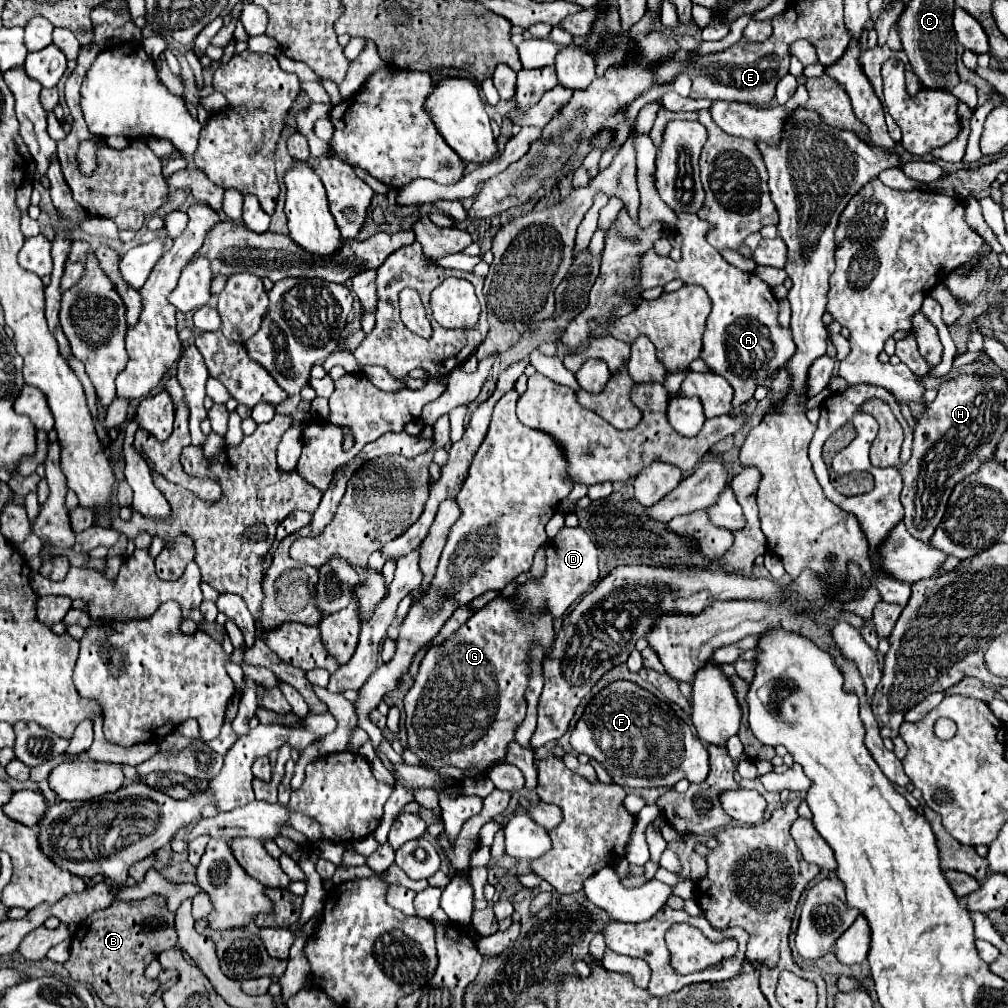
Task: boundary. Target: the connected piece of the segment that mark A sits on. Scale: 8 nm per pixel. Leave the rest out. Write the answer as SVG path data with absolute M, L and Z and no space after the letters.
M678 215L680 223L672 227L684 239L682 259L672 261L668 257L658 257L654 249L642 255L642 277L640 287L650 289L656 285L666 285L672 279L682 279L684 283L700 285L706 289L712 301L712 313L706 323L702 359L712 369L712 373L722 375L734 387L734 407L740 407L752 399L756 385L766 385L770 375L778 371L786 359L794 353L794 341L790 329L778 327L778 301L774 301L772 289L760 281L754 273L746 273L730 265L720 257L720 253L708 245L706 231L710 225L700 221L698 215Z

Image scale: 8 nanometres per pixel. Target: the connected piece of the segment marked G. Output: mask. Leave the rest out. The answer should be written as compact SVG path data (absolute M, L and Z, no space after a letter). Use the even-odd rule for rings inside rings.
M496 597L488 601L458 631L454 631L448 641L426 651L420 671L414 677L414 685L404 697L408 749L418 755L424 767L440 769L452 765L462 771L476 771L478 775L502 761L508 753L508 745L514 741L514 731L526 715L524 693L532 677L532 645L544 649L546 661L554 649L554 637L550 619L538 623L538 627L522 627L516 623L514 611L510 611L510 599Z

